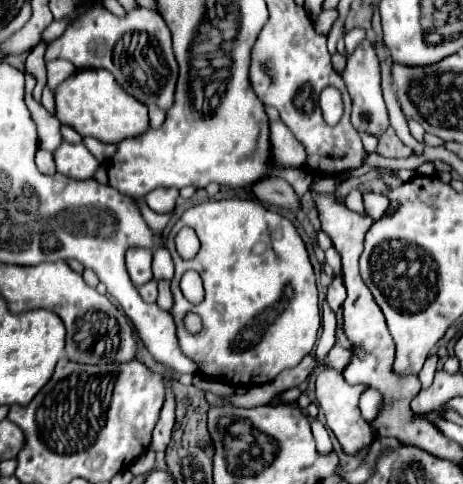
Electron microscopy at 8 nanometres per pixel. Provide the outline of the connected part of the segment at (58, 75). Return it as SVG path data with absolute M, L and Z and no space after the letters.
M54 60L48 62L48 88L54 92L58 88L58 84L62 84L62 80L66 80L68 76L72 76L72 72L76 72L76 68L72 68L72 64L68 64L66 60Z

